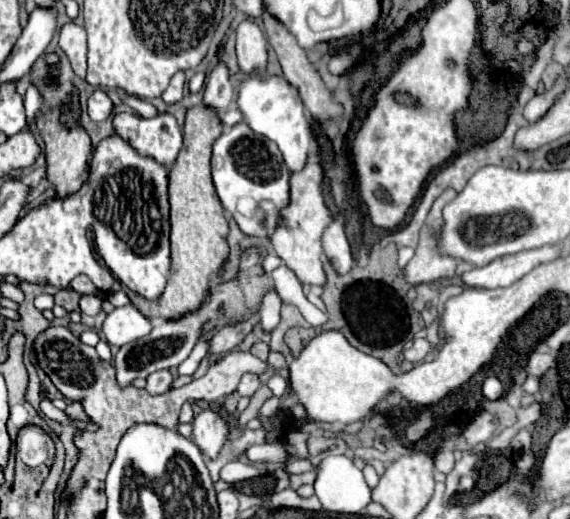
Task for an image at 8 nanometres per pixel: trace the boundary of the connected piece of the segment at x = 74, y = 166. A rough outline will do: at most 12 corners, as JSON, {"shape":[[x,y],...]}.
{"shape":[[61,110],[37,116],[47,178],[57,196],[79,190],[89,176],[91,138],[67,128]]}

